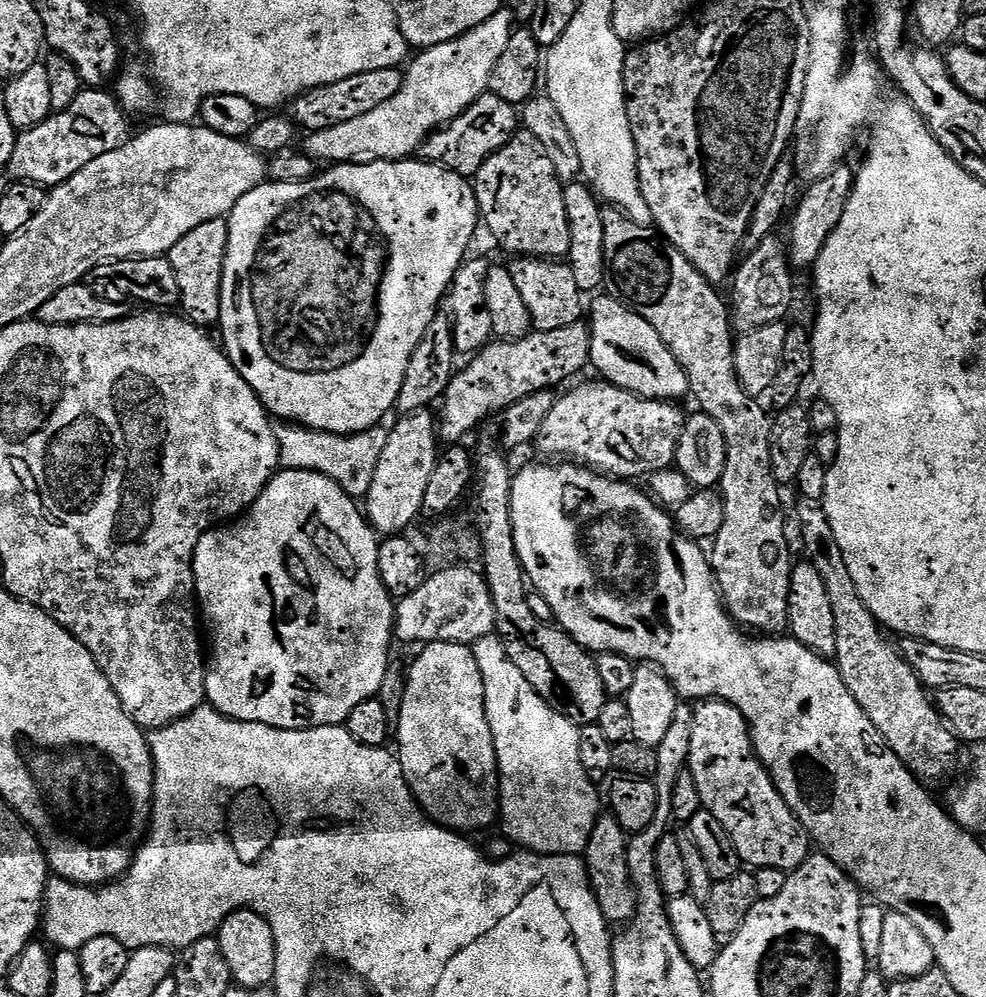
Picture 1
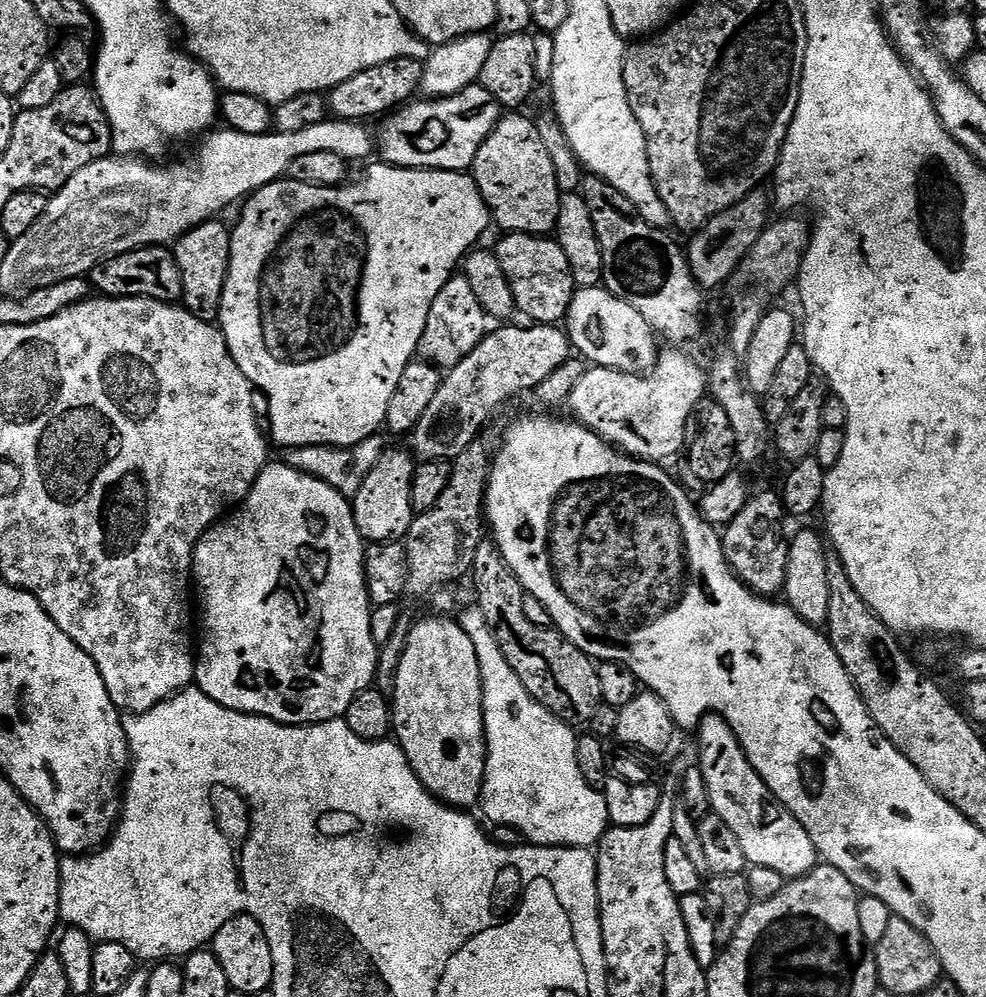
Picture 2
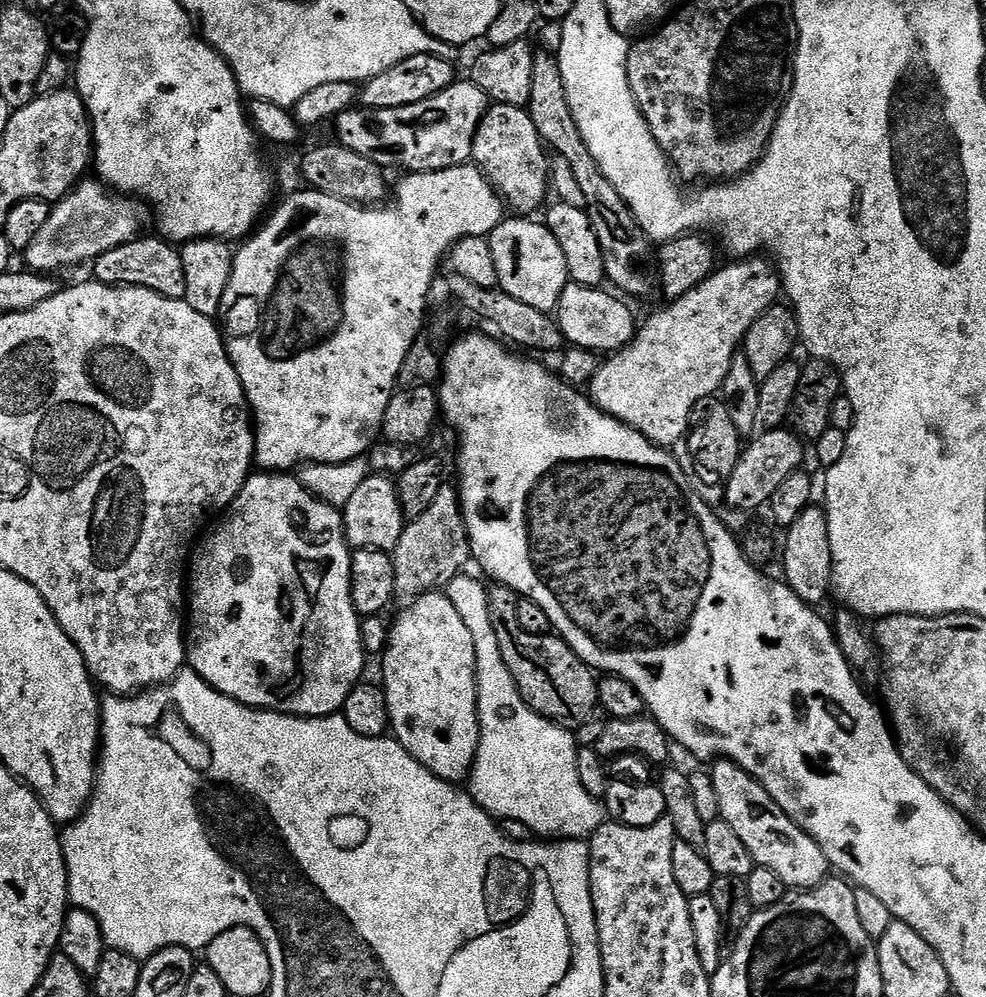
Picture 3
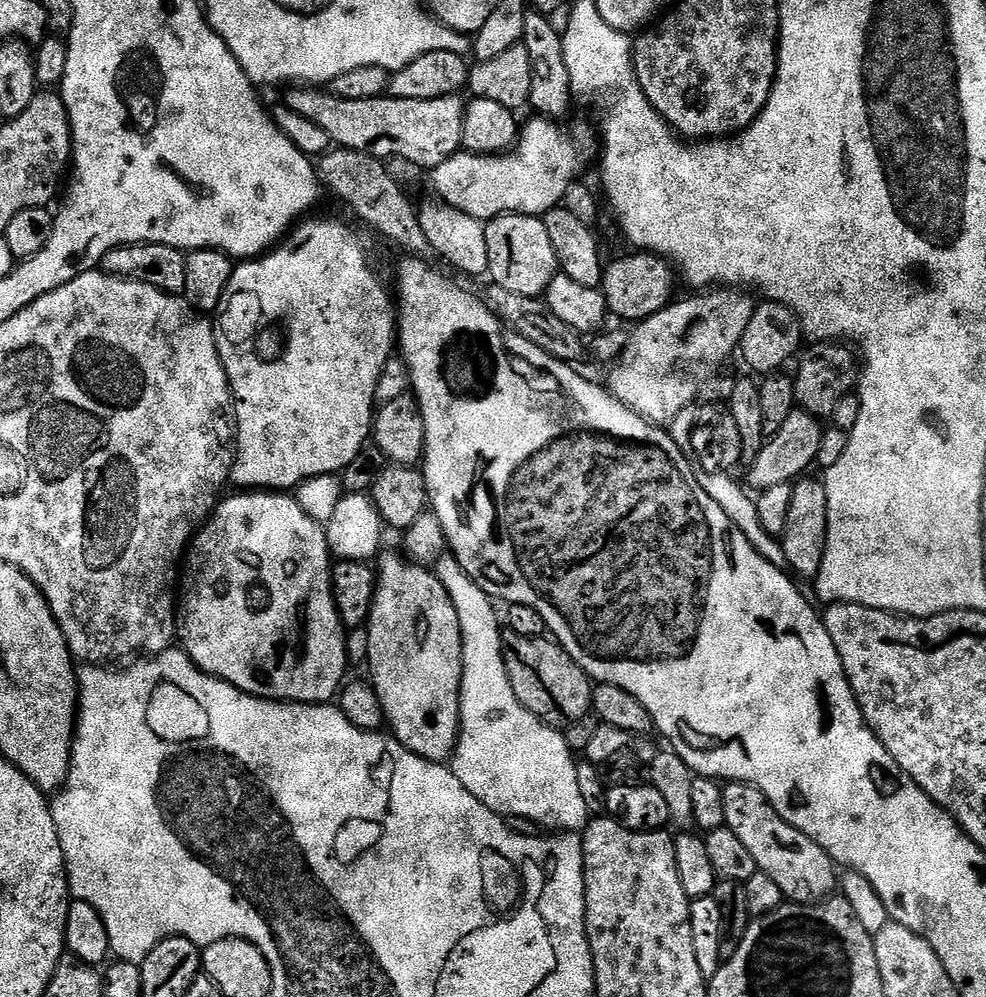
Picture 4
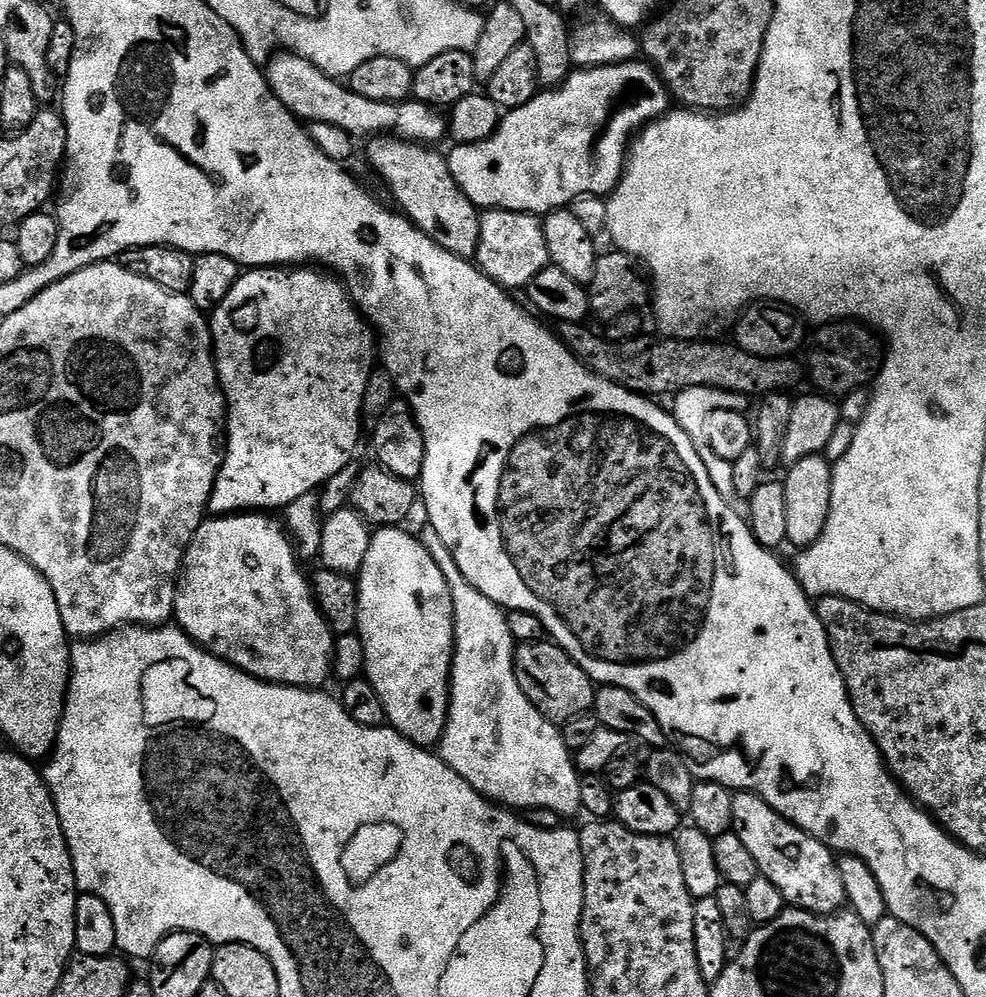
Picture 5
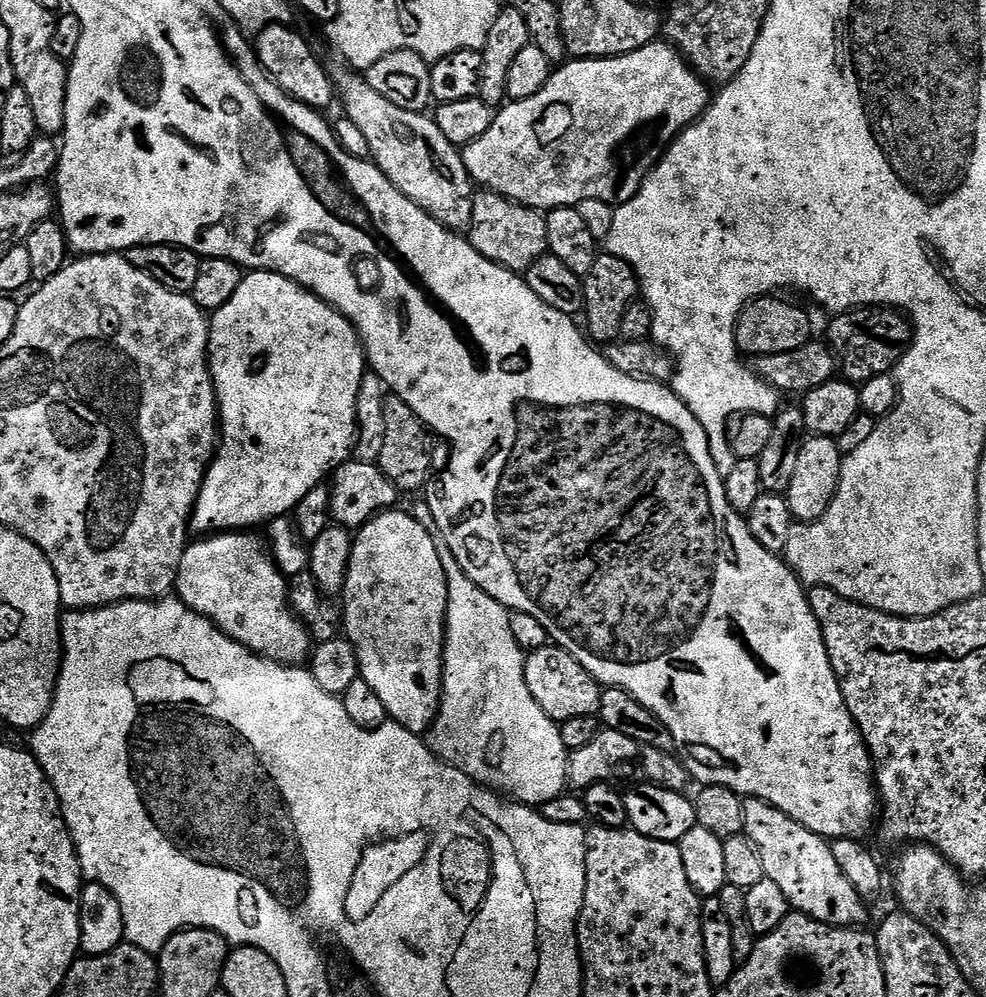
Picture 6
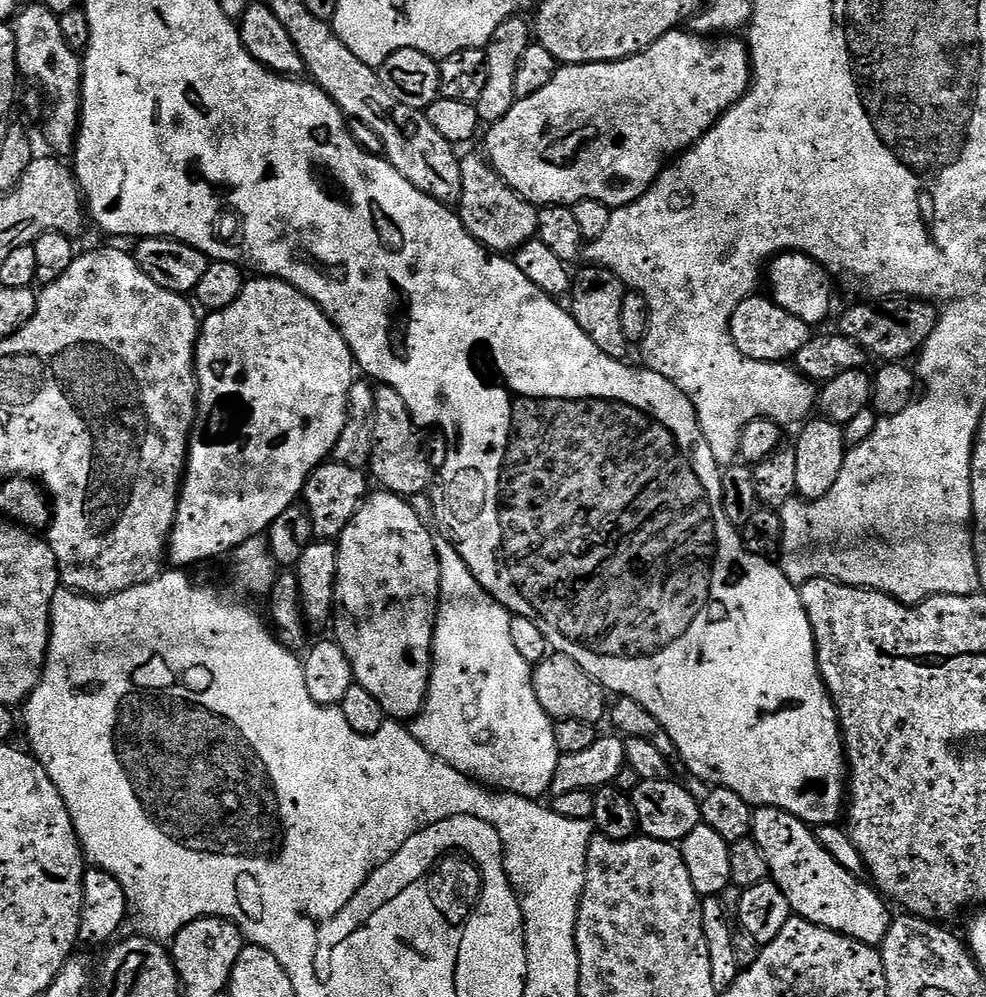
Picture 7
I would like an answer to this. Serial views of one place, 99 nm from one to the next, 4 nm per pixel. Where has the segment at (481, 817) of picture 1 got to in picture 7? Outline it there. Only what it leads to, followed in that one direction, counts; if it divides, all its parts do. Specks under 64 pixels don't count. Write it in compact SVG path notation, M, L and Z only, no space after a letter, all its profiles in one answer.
M376 490L366 497L362 506L354 514L350 526L340 536L338 547L338 578L336 579L336 603L338 605L334 617L334 639L342 646L346 658L350 658L352 667L352 678L357 684L361 684L374 698L378 698L382 706L385 717L393 721L400 722L405 718L404 708L409 712L409 717L414 718L424 709L424 696L427 693L428 683L432 677L432 636L436 632L436 609L440 607L440 563L436 557L436 547L432 541L432 532L429 525L418 514L414 514L411 503L405 497L396 495L395 492L387 490Z

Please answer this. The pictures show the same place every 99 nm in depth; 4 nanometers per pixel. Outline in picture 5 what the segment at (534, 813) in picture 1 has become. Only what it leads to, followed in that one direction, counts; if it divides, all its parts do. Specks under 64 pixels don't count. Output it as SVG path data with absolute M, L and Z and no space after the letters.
M425 527L422 539L450 586L456 611L456 650L452 657L448 724L438 745L440 759L474 790L501 806L512 810L545 808L556 811L561 818L579 813L581 773L561 729L544 717L518 686L507 615L458 570L458 562L454 562L438 530Z

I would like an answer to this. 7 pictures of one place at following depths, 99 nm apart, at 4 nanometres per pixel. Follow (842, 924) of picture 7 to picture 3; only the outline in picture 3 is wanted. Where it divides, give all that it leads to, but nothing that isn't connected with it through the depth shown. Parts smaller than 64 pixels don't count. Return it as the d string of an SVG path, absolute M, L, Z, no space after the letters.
M720 758L711 765L710 775L714 782L714 791L718 793L722 819L737 832L738 838L742 838L746 850L750 850L759 867L774 870L774 874L778 874L778 878L782 878L782 882L786 882L792 890L816 888L823 880L829 879L830 865L824 851L816 845L816 840L780 811L774 798L770 798L768 791L749 772L742 770L733 760Z

